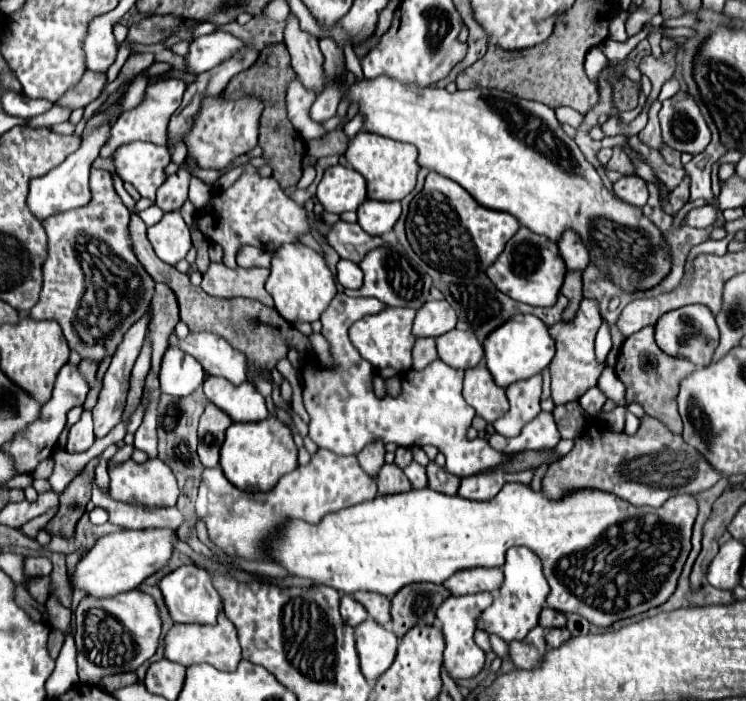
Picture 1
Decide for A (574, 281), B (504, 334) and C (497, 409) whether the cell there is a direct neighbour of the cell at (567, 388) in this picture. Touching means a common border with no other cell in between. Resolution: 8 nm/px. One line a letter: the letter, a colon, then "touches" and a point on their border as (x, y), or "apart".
A: touches (575, 313)
B: touches (555, 345)
C: apart

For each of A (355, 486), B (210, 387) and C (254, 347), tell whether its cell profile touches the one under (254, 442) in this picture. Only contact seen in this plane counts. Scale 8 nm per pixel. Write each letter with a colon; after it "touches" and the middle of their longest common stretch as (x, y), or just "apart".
A: touches (253, 491)
B: touches (250, 421)
C: apart

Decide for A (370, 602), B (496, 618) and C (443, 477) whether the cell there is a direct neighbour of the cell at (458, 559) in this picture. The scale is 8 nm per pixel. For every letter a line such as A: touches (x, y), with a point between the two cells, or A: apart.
A: touches (372, 591)
B: touches (541, 564)
C: touches (439, 491)

